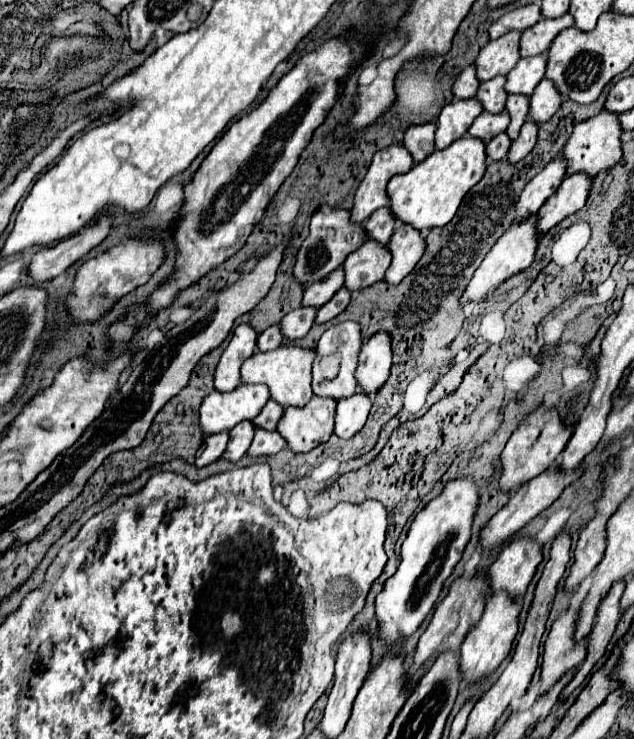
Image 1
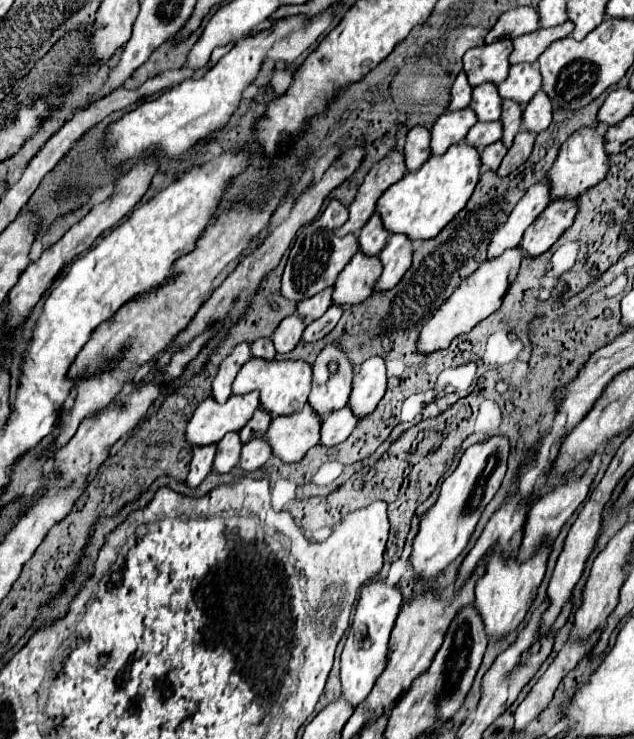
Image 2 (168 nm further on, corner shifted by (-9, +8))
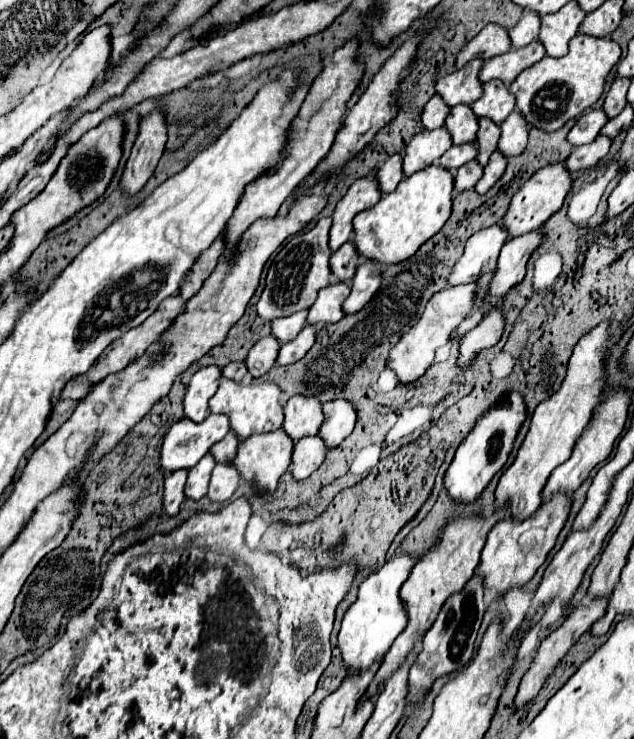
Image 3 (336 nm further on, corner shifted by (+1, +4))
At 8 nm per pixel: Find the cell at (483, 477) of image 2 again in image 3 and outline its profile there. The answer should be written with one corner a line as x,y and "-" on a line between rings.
518,391
508,393
496,407
488,409
472,427
472,431
466,435
466,439
456,449
454,461
450,463
444,485
448,489
448,495
456,501
474,501
484,487
490,483
490,479
500,471
500,467
506,463
514,439
526,421
526,403
524,397

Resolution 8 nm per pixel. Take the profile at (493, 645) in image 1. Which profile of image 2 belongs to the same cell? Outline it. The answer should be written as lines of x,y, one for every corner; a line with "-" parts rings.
540,547
540,551
524,563
516,561
516,557
512,557
510,561
504,561
502,555
492,557
492,561
486,567
486,575
476,583
476,601
474,601
474,609
478,611
488,637
504,639
506,635
514,633
520,627
544,579
548,553
550,547

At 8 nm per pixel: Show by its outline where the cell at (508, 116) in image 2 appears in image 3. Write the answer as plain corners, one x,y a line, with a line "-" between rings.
484,117
478,121
480,129
476,133
476,145
478,145
478,155
476,161
484,167
488,157
496,151
496,143
498,143
498,125
494,125
492,121
486,121

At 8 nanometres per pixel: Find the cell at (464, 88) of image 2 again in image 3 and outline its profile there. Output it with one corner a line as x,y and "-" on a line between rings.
432,97
428,101
428,105
424,107
424,113
422,113
422,125
424,125
424,129
432,131
436,127
442,127
448,113
450,113
448,105
442,105
442,99

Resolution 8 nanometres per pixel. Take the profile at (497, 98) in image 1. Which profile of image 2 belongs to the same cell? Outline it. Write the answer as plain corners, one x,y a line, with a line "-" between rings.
486,81
474,87
470,107
476,111
478,121
496,121
502,115
502,97
498,95
498,85

